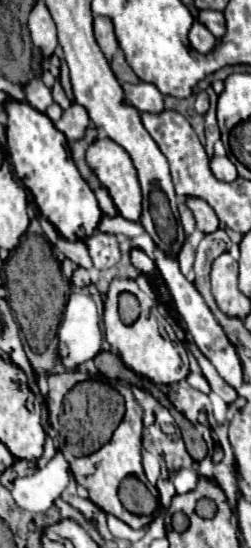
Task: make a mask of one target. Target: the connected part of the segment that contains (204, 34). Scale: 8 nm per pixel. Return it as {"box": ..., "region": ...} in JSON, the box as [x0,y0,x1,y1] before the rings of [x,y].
{"box":[188,21,216,53],"region":[[[194,21],[188,39],[190,39],[190,47],[194,51],[198,51],[198,53],[210,53],[214,49],[214,45],[216,45],[214,35],[202,23],[198,23],[198,21]]]}

